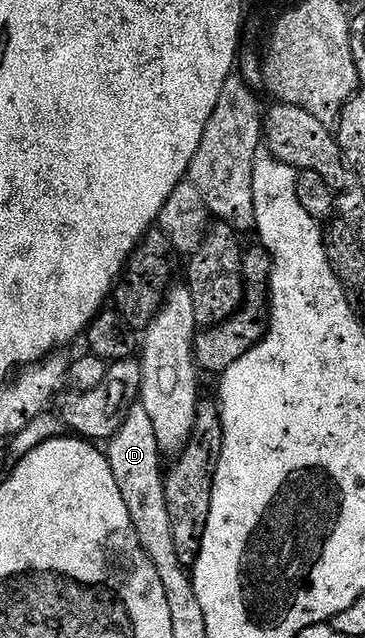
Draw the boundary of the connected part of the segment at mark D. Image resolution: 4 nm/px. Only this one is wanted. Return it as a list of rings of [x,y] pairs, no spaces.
[[[140,401],[132,402],[127,407],[119,431],[108,442],[105,452],[123,497],[130,504],[138,505],[137,509],[142,519],[139,529],[145,533],[143,537],[149,549],[167,547],[167,543],[173,542],[173,532],[172,521],[167,511],[163,467],[161,469],[163,450],[158,445],[155,428],[149,419],[148,412]]]

